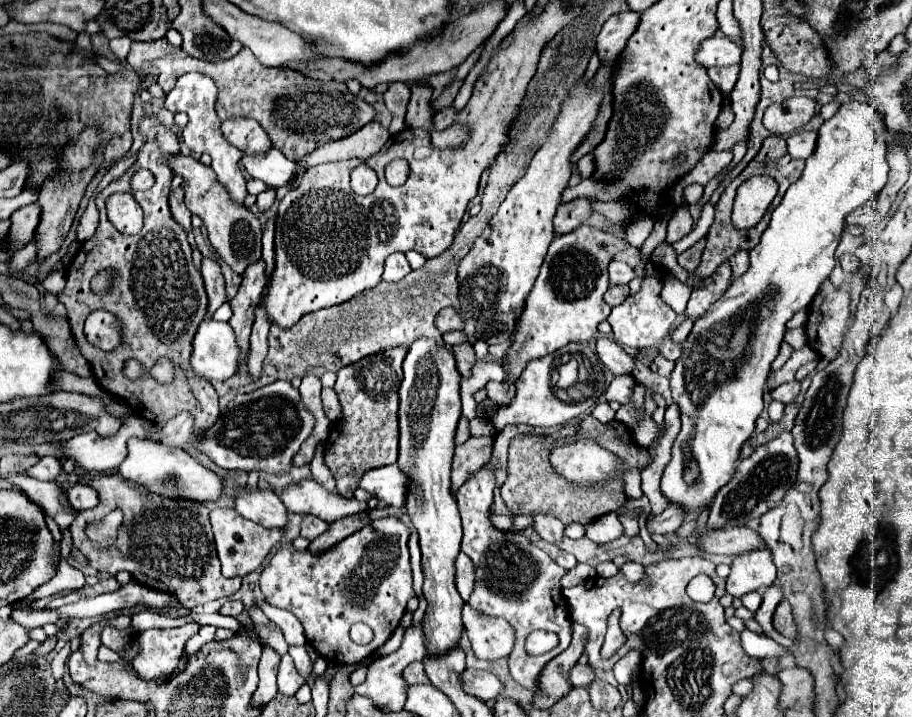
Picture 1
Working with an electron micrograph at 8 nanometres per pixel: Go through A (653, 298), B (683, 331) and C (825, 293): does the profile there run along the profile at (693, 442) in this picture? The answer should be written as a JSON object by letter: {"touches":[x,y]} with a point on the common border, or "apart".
{"A":{"touches":[680,354]},"B":{"touches":[689,332]},"C":{"touches":[817,290]}}

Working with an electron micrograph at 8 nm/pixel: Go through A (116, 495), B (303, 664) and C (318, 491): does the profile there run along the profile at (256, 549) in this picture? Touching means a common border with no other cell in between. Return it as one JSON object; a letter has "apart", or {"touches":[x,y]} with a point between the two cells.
{"A":{"touches":[227,576]},"B":"apart","C":"apart"}

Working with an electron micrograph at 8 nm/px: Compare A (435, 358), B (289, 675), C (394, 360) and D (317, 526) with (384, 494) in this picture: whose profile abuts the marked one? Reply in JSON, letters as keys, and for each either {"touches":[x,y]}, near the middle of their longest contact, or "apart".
{"A":{"touches":[409,481]},"B":"apart","C":{"touches":[373,468]},"D":"apart"}

